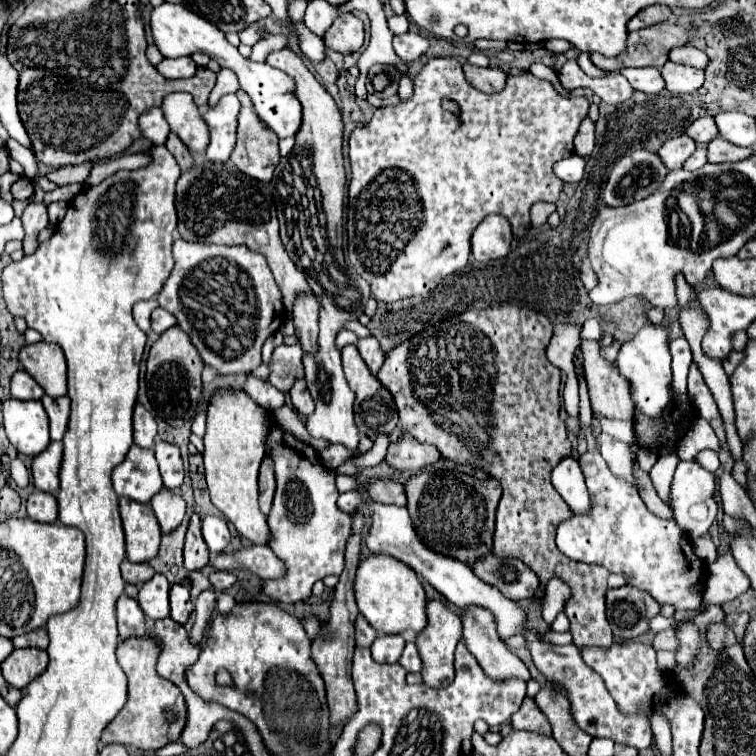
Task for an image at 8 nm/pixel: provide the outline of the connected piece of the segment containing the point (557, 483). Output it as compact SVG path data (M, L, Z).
M567 457L553 469L553 487L559 495L567 501L573 515L589 515L591 511L591 497L585 487L585 479L581 467L575 457Z

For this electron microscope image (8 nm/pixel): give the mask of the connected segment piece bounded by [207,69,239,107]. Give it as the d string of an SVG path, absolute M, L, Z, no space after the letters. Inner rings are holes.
M221 69L221 71L217 73L217 83L215 83L215 87L213 87L211 95L209 95L207 105L209 105L209 107L213 107L213 105L219 101L219 97L221 97L221 95L235 93L237 89L239 89L237 75L235 75L235 73L231 73L231 69Z

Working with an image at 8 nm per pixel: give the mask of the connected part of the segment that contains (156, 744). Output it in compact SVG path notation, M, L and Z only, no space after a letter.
M149 637L127 639L119 643L117 659L129 679L129 701L125 709L121 709L121 713L105 727L101 737L103 745L121 743L133 745L141 751L157 751L167 743L179 739L181 729L185 727L185 701L181 697L181 691L171 681L165 681L157 675L157 653L159 647Z

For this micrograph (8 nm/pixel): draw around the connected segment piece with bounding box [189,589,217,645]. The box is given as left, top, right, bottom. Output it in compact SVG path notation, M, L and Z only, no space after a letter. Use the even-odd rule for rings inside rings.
M207 589L207 591L203 591L197 597L197 603L195 603L195 615L197 615L197 619L195 619L195 625L193 625L191 633L189 633L189 641L193 645L201 643L205 627L207 627L207 623L211 619L211 613L213 613L215 605L217 605L217 593L213 589Z

